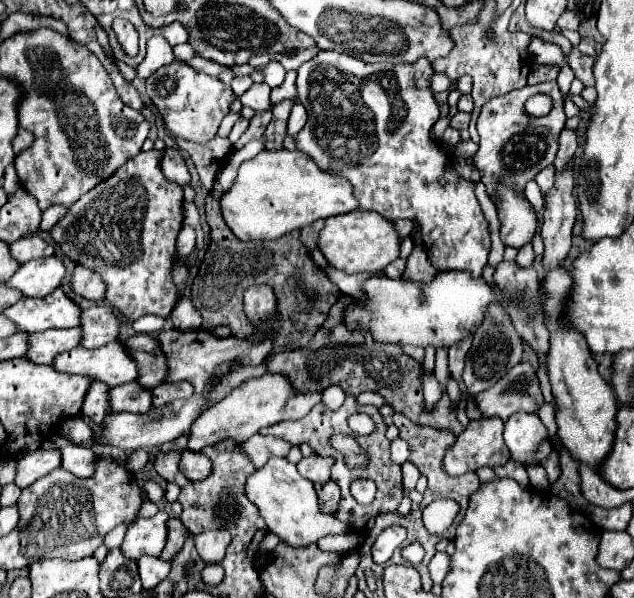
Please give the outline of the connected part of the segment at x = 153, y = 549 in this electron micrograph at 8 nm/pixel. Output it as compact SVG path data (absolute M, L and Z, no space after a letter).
M160 511L150 519L136 519L130 523L120 547L124 557L134 561L138 561L142 555L158 557L166 545L166 521L168 515Z

